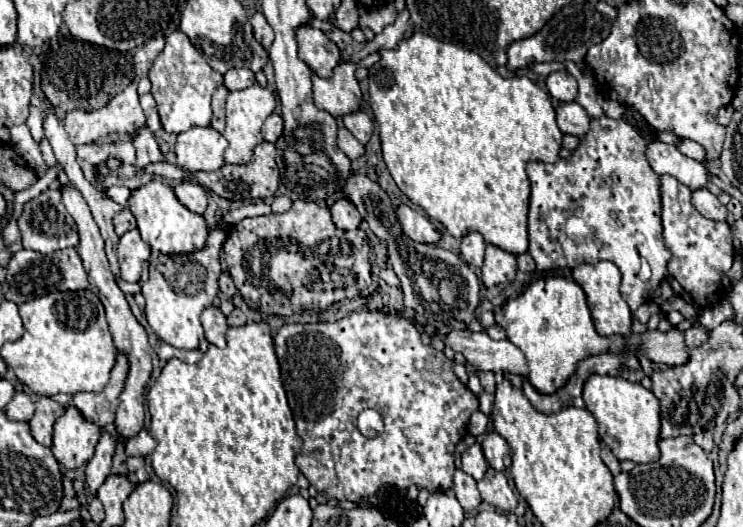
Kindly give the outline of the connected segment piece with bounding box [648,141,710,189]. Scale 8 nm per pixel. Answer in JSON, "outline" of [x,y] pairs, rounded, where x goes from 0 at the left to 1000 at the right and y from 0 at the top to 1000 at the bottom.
{"outline":[[[872,271],[872,306],[886,332],[904,332],[929,359],[950,359],[956,343],[953,321],[942,306],[918,294],[907,275]]]}

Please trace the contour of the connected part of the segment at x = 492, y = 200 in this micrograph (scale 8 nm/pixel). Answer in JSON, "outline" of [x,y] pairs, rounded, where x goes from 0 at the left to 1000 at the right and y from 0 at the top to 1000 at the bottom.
{"outline":[[[557,63],[549,74],[541,74],[533,93],[509,93],[511,116],[503,120],[495,131],[495,157],[498,157],[498,203],[503,214],[503,228],[510,243],[510,260],[514,268],[514,290],[517,290],[517,309],[533,343],[536,359],[563,393],[573,400],[579,416],[592,419],[606,446],[611,450],[624,450],[633,438],[643,438],[654,461],[662,461],[678,476],[686,476],[692,484],[700,484],[711,472],[711,427],[708,427],[708,408],[711,408],[711,378],[713,378],[713,343],[708,332],[708,309],[711,306],[751,306],[751,287],[756,271],[756,249],[748,237],[746,222],[746,203],[740,192],[740,180],[729,173],[721,157],[716,157],[711,146],[692,146],[681,150],[668,139],[665,127],[659,127],[643,101],[624,93],[611,82],[600,82],[592,74],[584,74],[573,63]]]}

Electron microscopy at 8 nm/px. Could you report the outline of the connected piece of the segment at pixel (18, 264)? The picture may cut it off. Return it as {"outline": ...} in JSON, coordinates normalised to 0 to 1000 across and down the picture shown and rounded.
{"outline":[[[100,469],[73,476],[70,484],[57,484],[48,476],[30,472],[16,484],[11,507],[8,507],[8,537],[3,545],[5,567],[30,579],[40,571],[43,564],[57,564],[70,552],[105,552],[118,545],[118,518],[108,495],[108,484]]]}

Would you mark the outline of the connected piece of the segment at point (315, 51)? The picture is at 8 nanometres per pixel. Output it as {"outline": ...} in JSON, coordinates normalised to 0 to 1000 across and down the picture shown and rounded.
{"outline":[[[409,47],[398,63],[404,112],[431,146],[444,146],[450,127],[458,123],[458,93],[431,55]]]}

